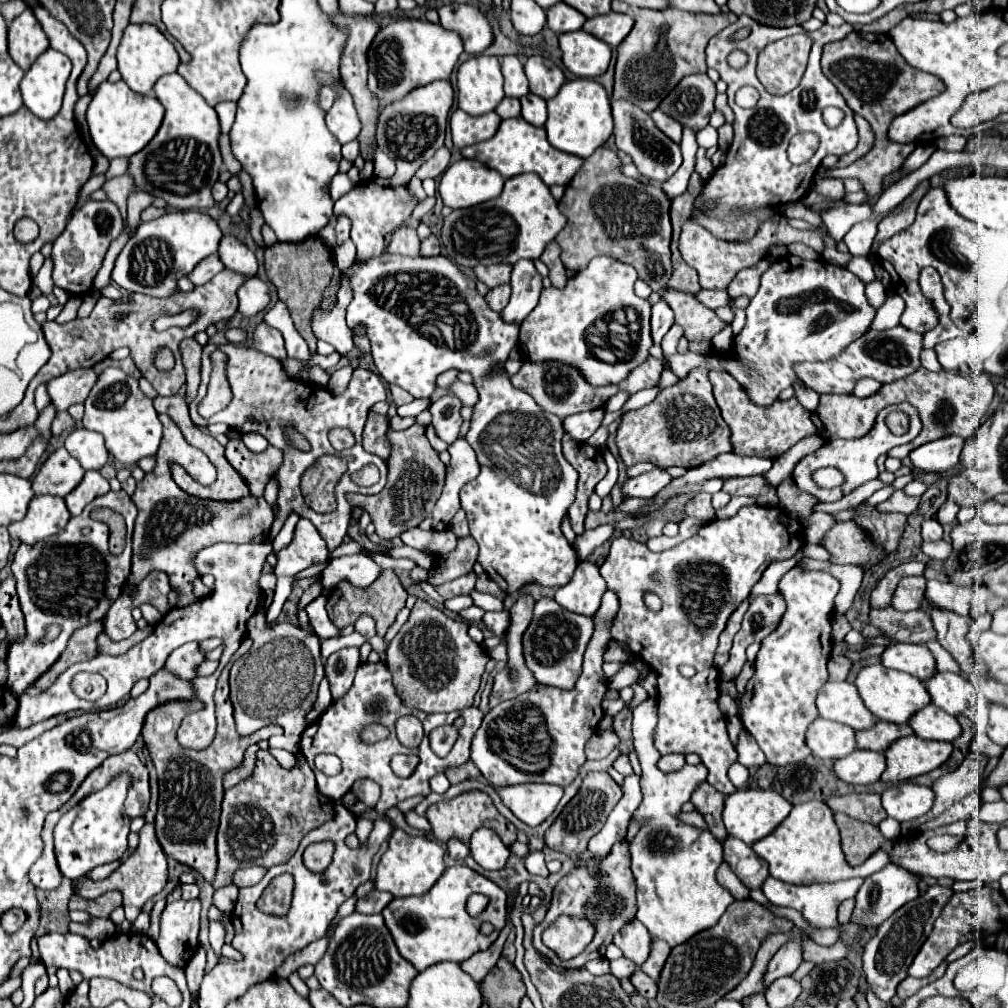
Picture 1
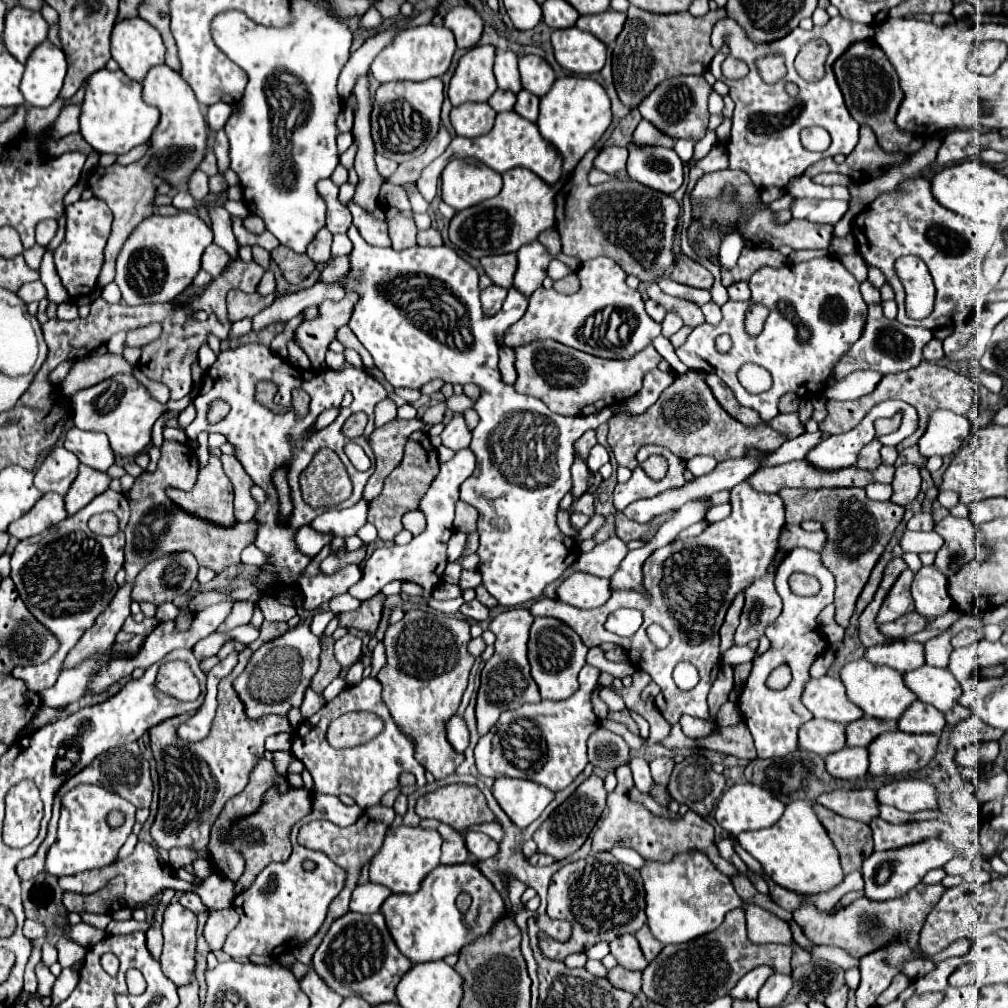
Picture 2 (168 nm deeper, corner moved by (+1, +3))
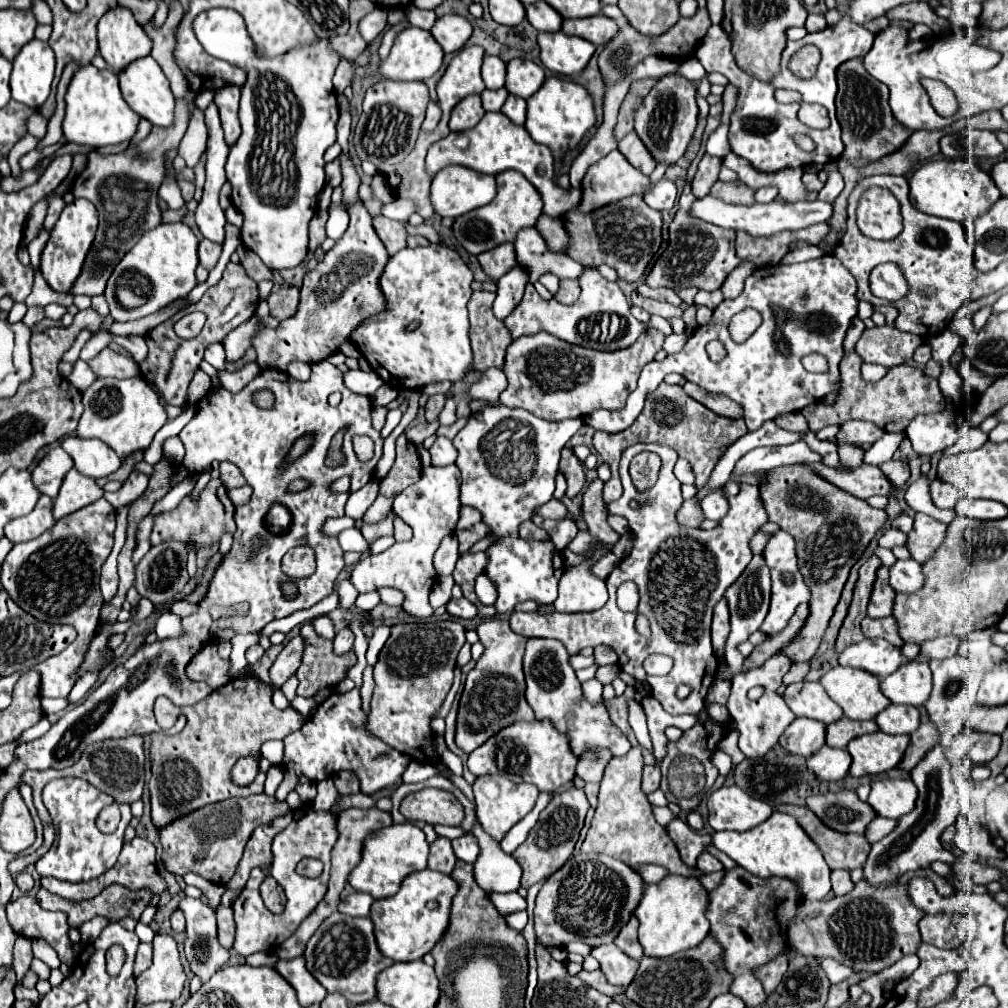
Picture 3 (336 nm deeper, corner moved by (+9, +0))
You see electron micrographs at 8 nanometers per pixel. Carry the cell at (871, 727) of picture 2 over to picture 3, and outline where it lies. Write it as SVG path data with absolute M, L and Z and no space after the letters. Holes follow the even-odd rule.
M838 719L830 725L826 725L826 745L828 747L838 747L846 749L846 745L864 733L874 733L878 731L874 721L850 721L850 719Z

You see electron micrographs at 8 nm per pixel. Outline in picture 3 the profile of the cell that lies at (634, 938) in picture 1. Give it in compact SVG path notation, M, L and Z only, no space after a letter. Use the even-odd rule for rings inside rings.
M600 945L594 947L590 953L598 963L602 973L606 975L608 983L628 987L638 971L638 961L624 955L616 945Z

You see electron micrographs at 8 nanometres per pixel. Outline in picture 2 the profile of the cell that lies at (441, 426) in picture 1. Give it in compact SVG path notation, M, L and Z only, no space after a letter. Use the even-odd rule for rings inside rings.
M454 414L452 420L444 426L440 438L442 438L442 444L446 448L454 450L454 452L464 448L464 446L468 446L470 444L470 430L468 430L468 426L464 422L464 416L462 414Z

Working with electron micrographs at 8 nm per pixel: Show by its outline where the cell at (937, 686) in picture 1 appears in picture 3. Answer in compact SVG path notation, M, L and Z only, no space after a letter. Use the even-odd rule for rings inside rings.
M910 661L892 675L880 679L880 691L900 705L920 707L932 691L932 673L928 663Z

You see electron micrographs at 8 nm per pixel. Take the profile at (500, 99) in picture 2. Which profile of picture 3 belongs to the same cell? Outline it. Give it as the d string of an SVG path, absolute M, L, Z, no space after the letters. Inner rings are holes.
M502 87L502 89L496 89L496 91L490 91L490 89L484 89L480 93L482 97L482 105L486 111L500 111L500 107L504 105L506 97L508 97L508 91Z

